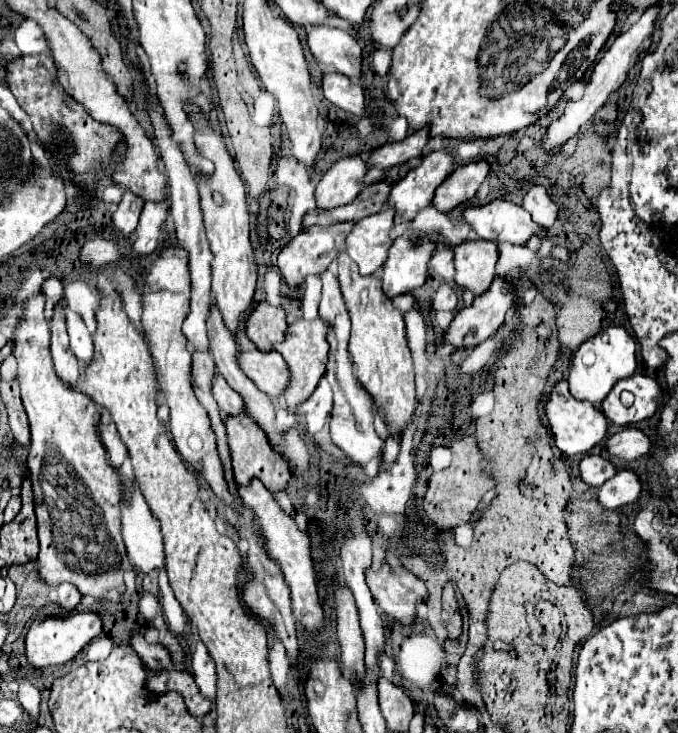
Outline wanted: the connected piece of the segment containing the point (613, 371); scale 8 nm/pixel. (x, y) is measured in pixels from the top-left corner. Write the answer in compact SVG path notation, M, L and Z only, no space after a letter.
M607 327L595 337L581 343L581 347L575 351L571 369L569 369L569 391L575 399L589 401L593 405L599 405L603 397L611 391L611 387L623 379L635 373L637 359L635 359L635 339L623 329L623 327Z

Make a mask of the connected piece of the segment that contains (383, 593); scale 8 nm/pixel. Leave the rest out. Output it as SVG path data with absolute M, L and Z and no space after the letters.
M381 563L379 569L367 569L367 585L385 615L409 625L415 619L415 603L425 597L425 585L411 571Z

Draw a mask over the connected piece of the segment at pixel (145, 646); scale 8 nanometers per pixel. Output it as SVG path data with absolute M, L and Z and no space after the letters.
M133 635L129 645L135 649L139 659L151 669L167 669L171 667L171 653L161 643L147 643L143 635Z

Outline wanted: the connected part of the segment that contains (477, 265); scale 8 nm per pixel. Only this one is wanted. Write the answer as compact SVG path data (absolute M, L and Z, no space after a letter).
M465 241L453 249L455 283L461 289L481 295L495 279L497 247L491 241Z

